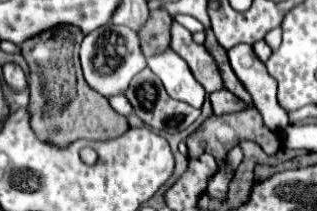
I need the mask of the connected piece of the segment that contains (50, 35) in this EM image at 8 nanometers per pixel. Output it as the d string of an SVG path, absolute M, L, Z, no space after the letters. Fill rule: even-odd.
M58 26L58 30L48 30L38 38L22 44L22 56L30 66L30 126L34 134L52 146L68 146L78 138L108 138L108 130L118 130L116 136L124 134L130 128L128 120L112 110L108 104L92 102L92 100L106 100L98 92L94 92L84 76L78 62L78 48L82 42L82 32L74 30L74 26Z

